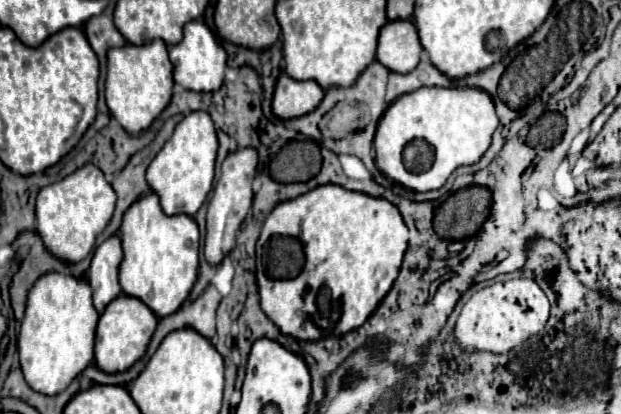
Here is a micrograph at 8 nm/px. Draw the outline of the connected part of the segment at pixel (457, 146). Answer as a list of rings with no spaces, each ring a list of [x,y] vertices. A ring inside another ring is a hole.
[[[420,87],[396,99],[382,115],[374,137],[374,161],[386,177],[408,189],[440,189],[454,169],[480,161],[490,147],[496,127],[498,117],[486,91],[470,87]]]

